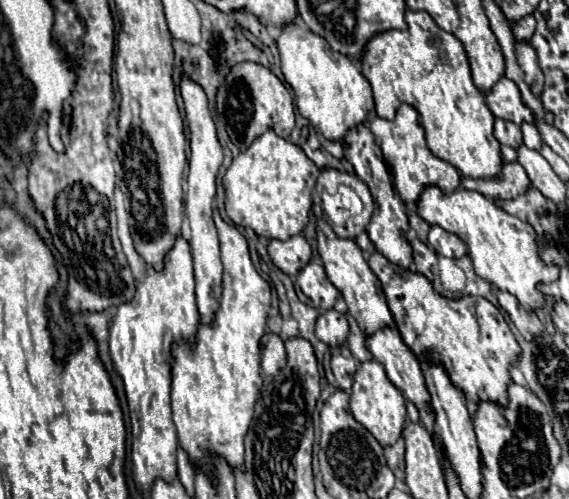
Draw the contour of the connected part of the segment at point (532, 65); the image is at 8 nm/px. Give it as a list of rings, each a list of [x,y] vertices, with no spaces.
[[[516,42],[516,50],[518,50],[518,60],[520,60],[520,68],[526,76],[526,82],[528,86],[532,88],[532,92],[540,94],[544,90],[544,74],[538,66],[538,60],[536,60],[536,52],[530,44],[524,44],[524,42]]]

